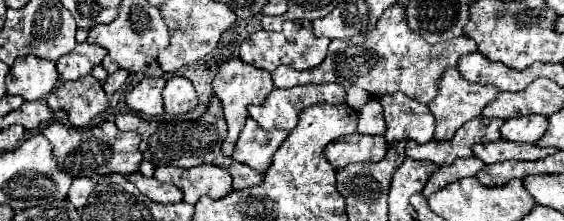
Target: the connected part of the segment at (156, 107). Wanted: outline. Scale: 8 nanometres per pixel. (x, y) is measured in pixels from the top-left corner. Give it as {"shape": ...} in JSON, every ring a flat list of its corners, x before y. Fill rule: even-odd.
{"shape":[[144,78,126,96,126,104,132,110,138,110,140,114,146,114,146,116,162,114,164,112,164,106,162,106,164,84,166,84,164,78]]}

